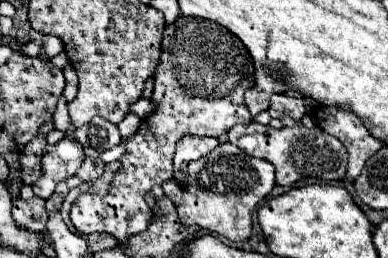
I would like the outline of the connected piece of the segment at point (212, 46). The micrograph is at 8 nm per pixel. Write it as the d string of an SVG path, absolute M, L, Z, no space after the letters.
M180 16L176 22L168 24L164 30L164 40L162 40L162 56L160 64L156 68L156 90L152 92L154 100L154 110L142 120L140 130L128 138L126 144L126 154L120 158L122 168L114 174L114 180L110 182L110 190L106 196L96 196L82 192L76 202L72 204L70 210L70 220L76 232L80 234L92 234L92 232L106 232L112 234L116 240L124 240L130 234L138 234L148 228L152 220L150 206L146 202L146 194L150 192L152 186L158 186L172 178L172 158L174 158L174 146L184 134L194 134L194 136L222 136L228 134L232 126L236 124L246 124L252 122L252 116L244 104L244 90L254 86L254 64L252 58L242 46L234 34L230 34L224 26L214 24L204 18L190 18L190 16Z

